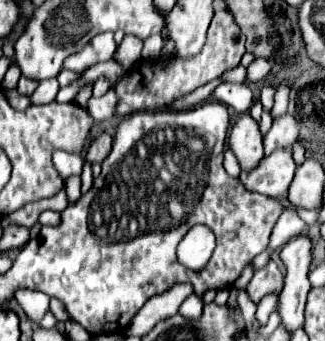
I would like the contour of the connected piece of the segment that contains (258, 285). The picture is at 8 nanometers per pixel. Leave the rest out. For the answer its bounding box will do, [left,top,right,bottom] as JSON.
[247,263,283,303]

